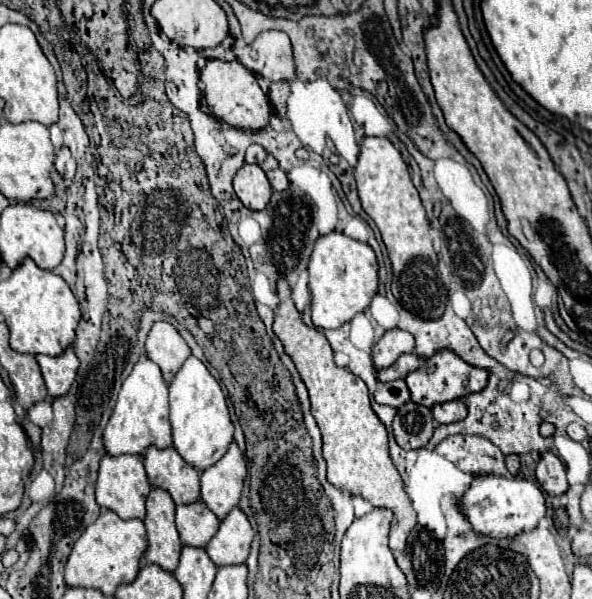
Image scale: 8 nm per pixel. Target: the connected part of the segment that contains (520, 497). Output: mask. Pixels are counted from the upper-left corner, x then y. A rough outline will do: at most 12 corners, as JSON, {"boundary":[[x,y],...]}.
{"boundary":[[479,476],[459,498],[477,534],[533,530],[545,496],[523,478]]}

